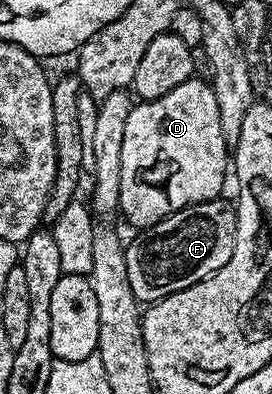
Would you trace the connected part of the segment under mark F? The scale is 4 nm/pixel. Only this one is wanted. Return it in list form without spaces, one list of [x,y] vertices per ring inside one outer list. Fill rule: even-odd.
[[[218,198],[187,206],[164,216],[155,226],[138,231],[134,235],[137,237],[125,244],[127,282],[131,282],[134,298],[145,306],[156,304],[223,270],[231,262],[231,250],[235,250],[236,229],[236,207],[225,198]]]

